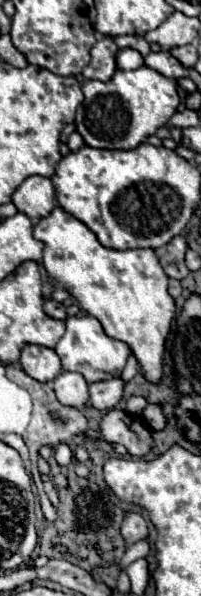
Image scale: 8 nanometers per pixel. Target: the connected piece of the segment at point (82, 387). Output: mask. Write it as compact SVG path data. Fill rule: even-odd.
M62 371L54 381L52 381L52 389L58 397L58 401L66 407L76 407L76 409L84 409L88 403L88 383L84 381L82 375L78 373L70 373L70 371Z

